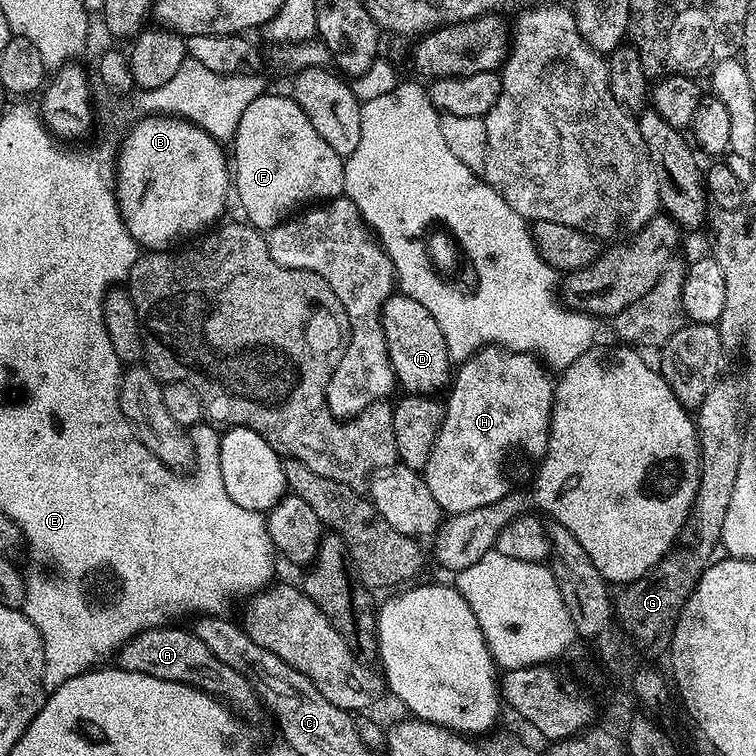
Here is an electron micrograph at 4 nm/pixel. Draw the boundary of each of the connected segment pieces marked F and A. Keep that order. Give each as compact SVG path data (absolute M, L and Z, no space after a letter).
M265 94L254 98L242 114L242 122L238 122L238 130L230 147L230 156L234 161L234 196L240 199L243 219L257 230L278 226L305 206L331 202L344 196L345 157L334 154L334 149L318 135L318 130L314 130L310 118L306 118L291 95Z
M161 626L151 628L134 638L130 642L121 644L120 651L114 657L115 667L123 672L134 674L150 674L150 678L162 678L166 682L188 684L192 688L201 688L204 692L211 692L217 698L223 698L237 713L252 712L256 708L258 692L248 677L238 670L218 662L218 658L210 652L193 631L186 632L182 628Z

